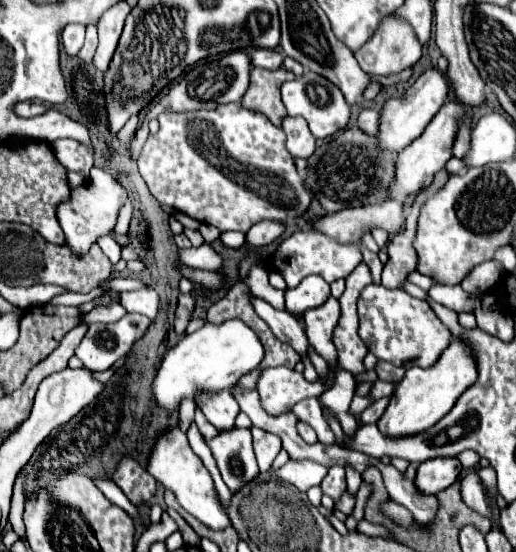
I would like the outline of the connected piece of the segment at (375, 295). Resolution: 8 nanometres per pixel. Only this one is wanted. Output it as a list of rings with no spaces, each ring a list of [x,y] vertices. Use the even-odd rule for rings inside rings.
[[[374,283],[368,285],[358,299],[358,315],[358,335],[366,343],[368,351],[396,367],[432,367],[452,341],[448,327],[436,317],[430,305],[402,289],[386,289]]]

